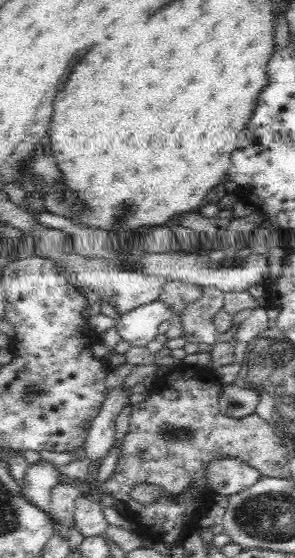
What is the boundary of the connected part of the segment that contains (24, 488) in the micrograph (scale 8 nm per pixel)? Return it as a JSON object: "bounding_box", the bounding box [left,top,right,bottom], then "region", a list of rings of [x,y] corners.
{"bounding_box":[20,459,62,512],"region":[[[40,459],[26,467],[25,478],[20,486],[22,497],[47,512],[50,507],[51,490],[60,481],[62,477],[58,466]]]}

